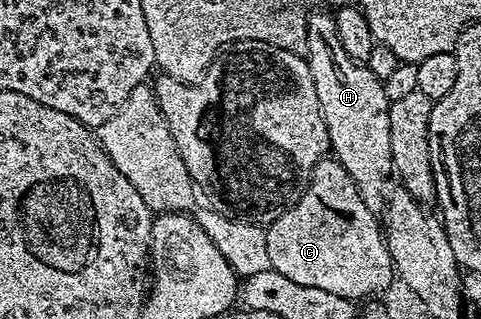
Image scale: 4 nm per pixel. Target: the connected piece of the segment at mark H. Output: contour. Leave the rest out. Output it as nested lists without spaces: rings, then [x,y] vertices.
[[[332,16],[308,18],[309,30],[305,36],[303,56],[305,62],[311,67],[311,80],[315,83],[315,95],[319,97],[319,111],[323,115],[323,123],[327,127],[329,136],[329,148],[332,156],[351,175],[363,203],[374,215],[382,212],[387,201],[387,188],[385,180],[393,173],[393,160],[391,159],[391,115],[389,114],[390,101],[385,94],[382,81],[364,64],[352,61],[343,51],[343,45],[339,43],[337,28]]]

